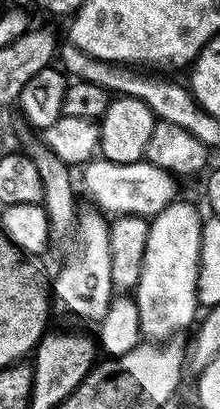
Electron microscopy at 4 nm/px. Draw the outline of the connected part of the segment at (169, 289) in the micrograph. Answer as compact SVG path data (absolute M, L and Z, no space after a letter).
M183 199L173 201L158 216L151 218L142 275L134 290L141 338L152 343L163 343L179 338L183 329L193 328L198 317L196 288L203 230L204 221L199 211Z

